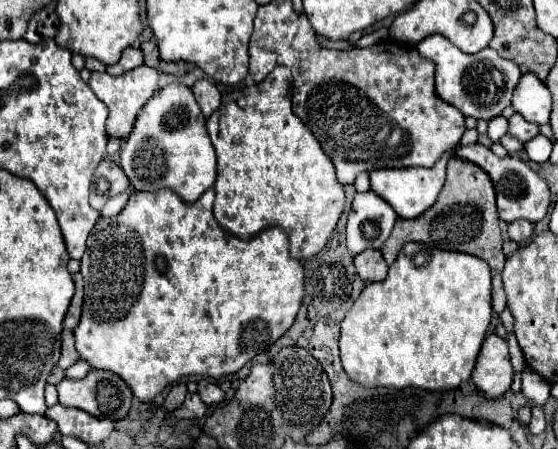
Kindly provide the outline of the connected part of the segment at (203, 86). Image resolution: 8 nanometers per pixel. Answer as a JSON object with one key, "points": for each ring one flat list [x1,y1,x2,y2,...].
{"points":[[197,80,193,86,193,94,197,98,197,104,201,106,205,118,209,118,211,112,215,112,221,104,221,92,217,90,217,86,211,80]]}

